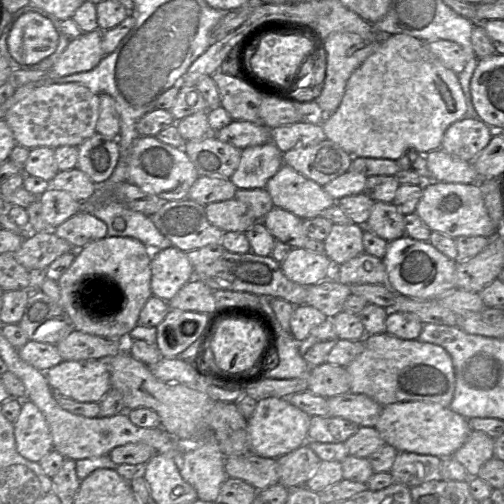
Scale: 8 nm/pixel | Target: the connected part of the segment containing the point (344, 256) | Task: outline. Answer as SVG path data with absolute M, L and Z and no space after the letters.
M333 224L324 240L325 254L334 266L339 266L364 253L364 227L357 224Z

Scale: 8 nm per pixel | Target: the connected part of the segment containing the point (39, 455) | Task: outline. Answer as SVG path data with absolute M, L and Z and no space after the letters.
M29 399L22 400L21 411L14 423L18 453L25 459L39 463L53 448L49 425L38 407Z

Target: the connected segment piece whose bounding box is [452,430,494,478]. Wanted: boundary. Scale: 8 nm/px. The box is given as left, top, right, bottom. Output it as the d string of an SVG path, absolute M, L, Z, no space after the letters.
M472 430L465 443L453 454L471 477L477 476L480 467L493 454L494 439L482 431Z

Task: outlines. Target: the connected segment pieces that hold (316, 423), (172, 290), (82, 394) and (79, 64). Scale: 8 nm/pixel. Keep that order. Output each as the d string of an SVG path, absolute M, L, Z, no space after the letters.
M313 416L308 430L308 441L344 443L359 427L356 423L340 417Z
M171 245L152 251L152 294L169 302L195 276L195 268L187 253Z
M63 360L45 372L55 393L85 403L100 403L111 390L105 360Z
M98 28L70 41L49 70L49 77L63 77L94 69L105 56L101 47L103 32Z

